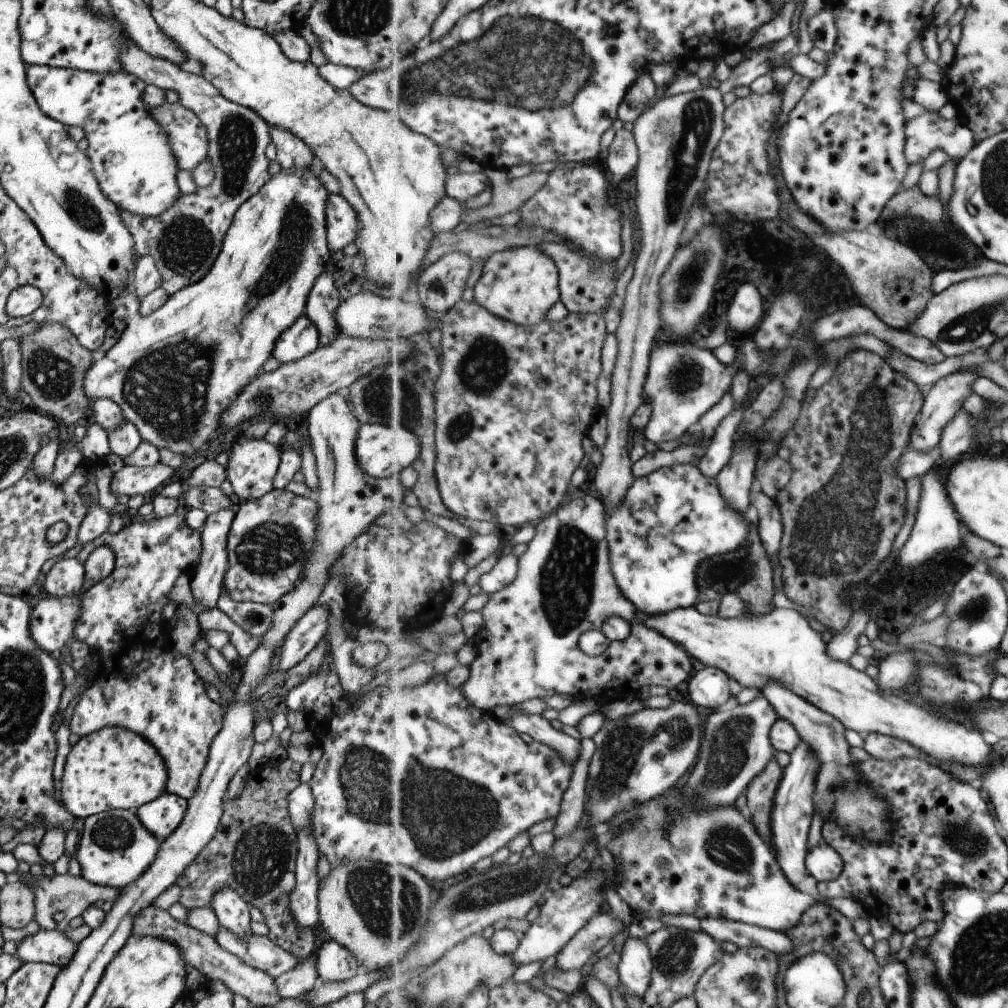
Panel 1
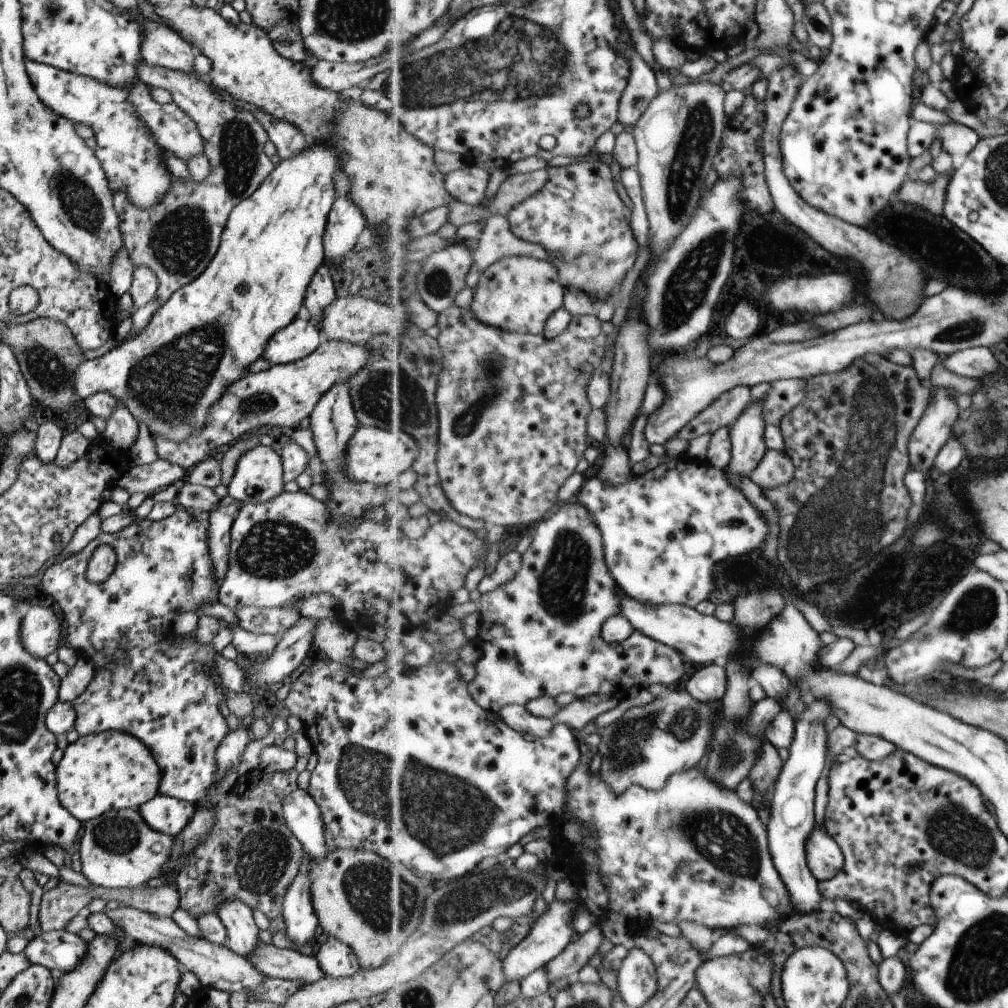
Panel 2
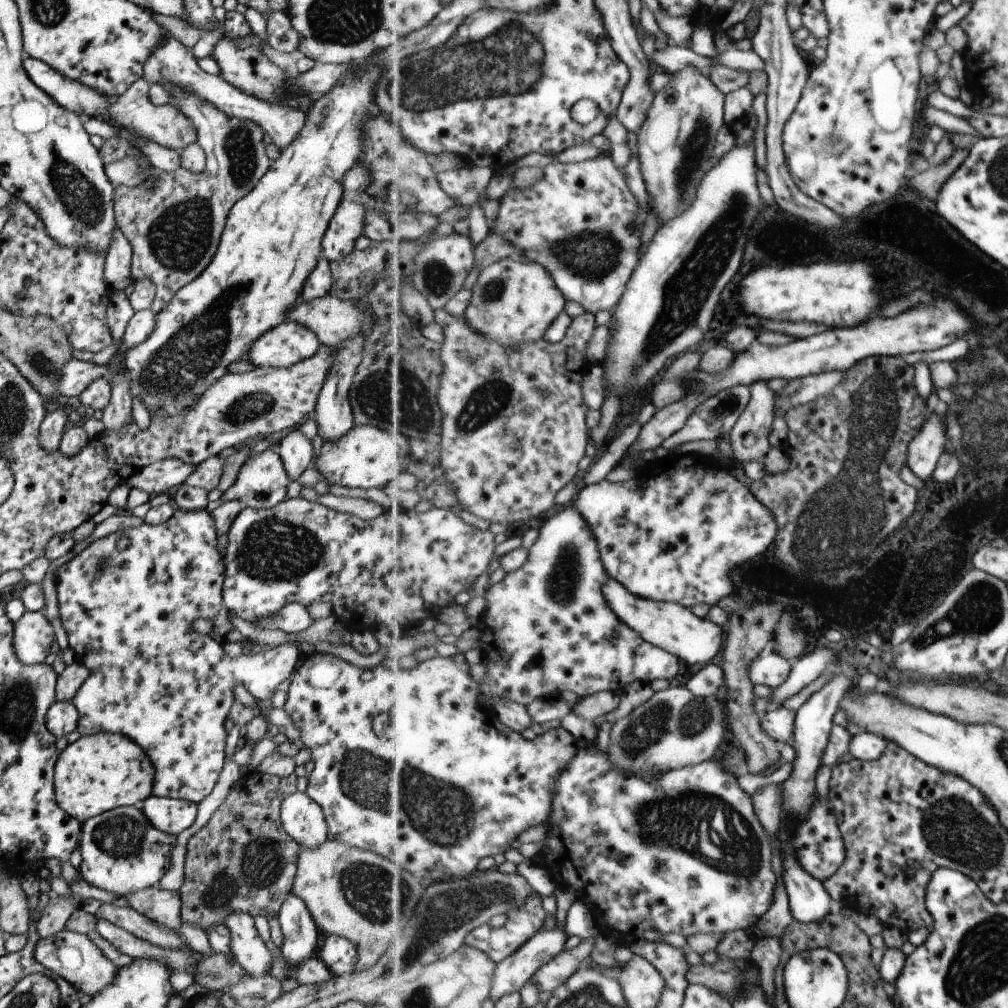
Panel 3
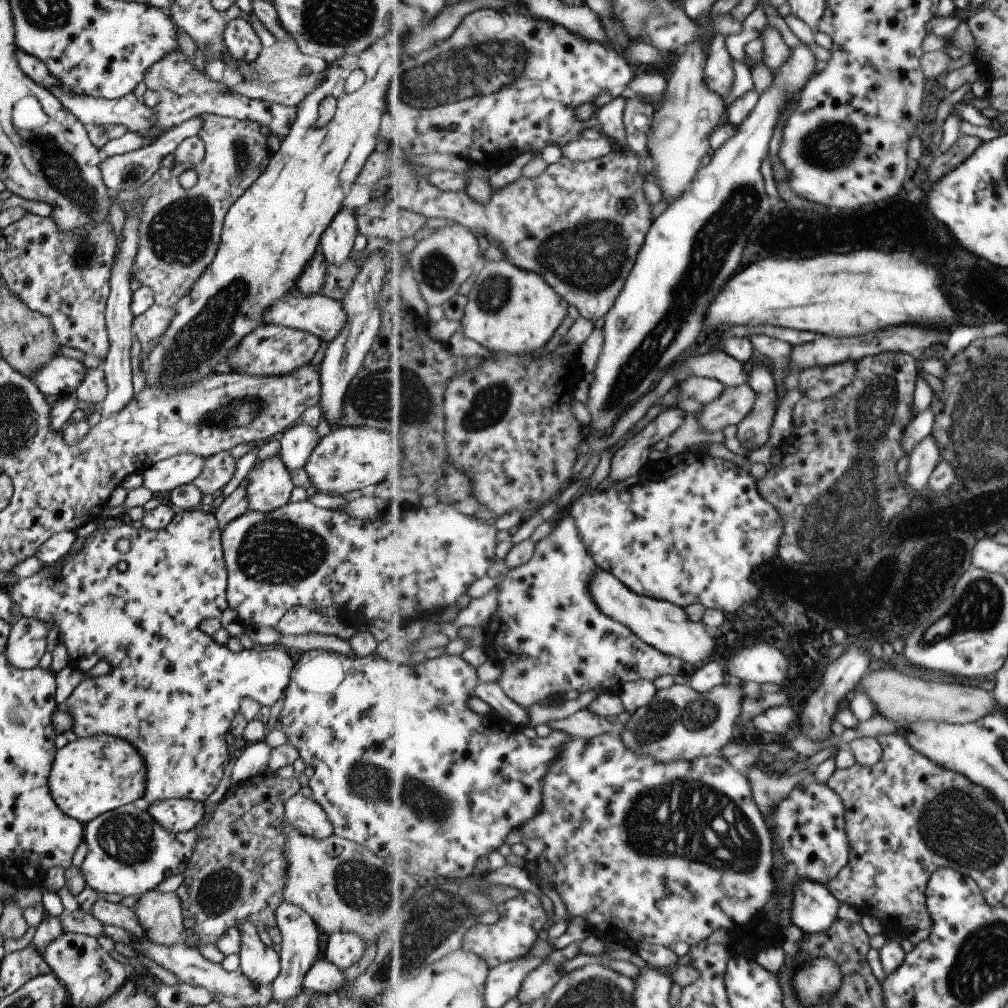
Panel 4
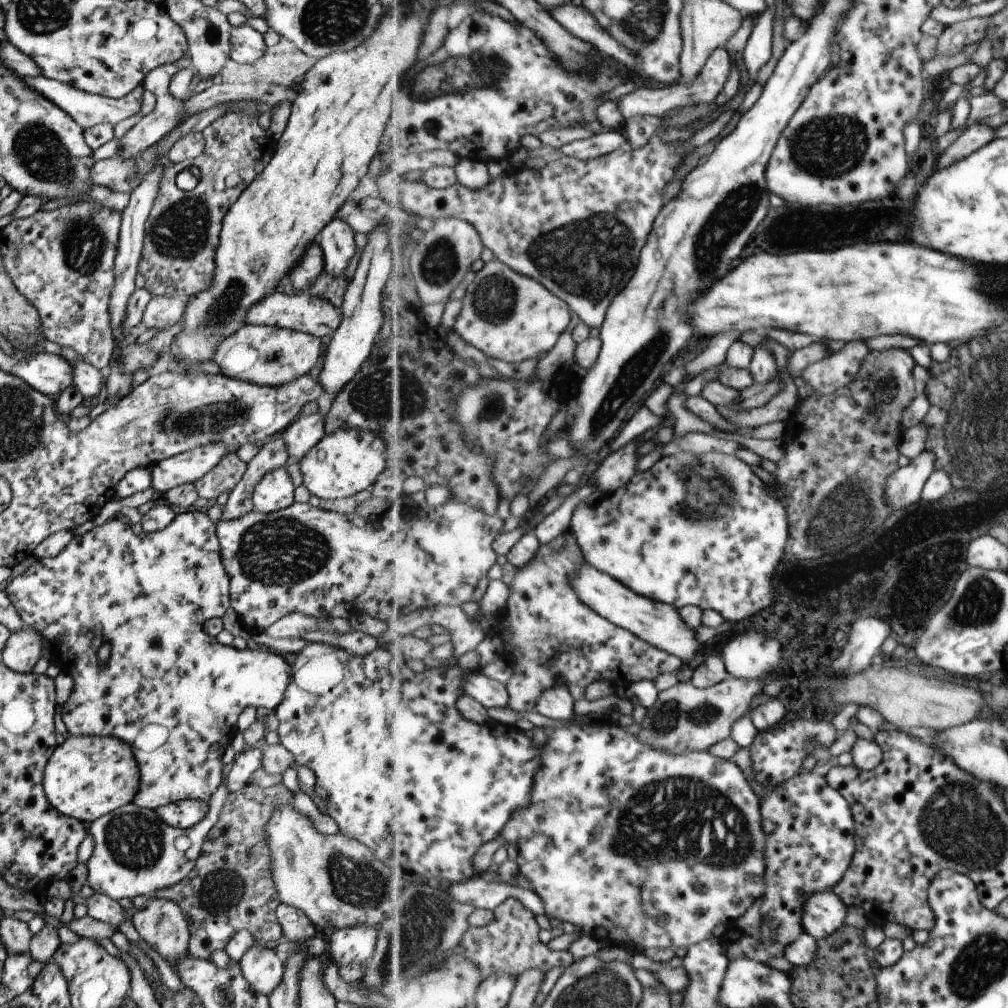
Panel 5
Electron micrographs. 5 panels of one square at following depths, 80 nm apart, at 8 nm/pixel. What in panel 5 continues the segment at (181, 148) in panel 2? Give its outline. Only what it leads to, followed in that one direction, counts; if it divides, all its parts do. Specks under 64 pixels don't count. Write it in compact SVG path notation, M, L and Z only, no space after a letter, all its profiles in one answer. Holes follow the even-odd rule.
M41 75L36 77L22 77L28 87L36 90L36 93L43 95L48 101L51 101L58 109L66 112L82 129L107 123L110 125L117 124L120 120L125 120L133 114L139 112L141 104L141 94L144 88L137 85L131 92L118 99L110 99L98 94L86 93L72 86L61 84L53 79L45 78Z

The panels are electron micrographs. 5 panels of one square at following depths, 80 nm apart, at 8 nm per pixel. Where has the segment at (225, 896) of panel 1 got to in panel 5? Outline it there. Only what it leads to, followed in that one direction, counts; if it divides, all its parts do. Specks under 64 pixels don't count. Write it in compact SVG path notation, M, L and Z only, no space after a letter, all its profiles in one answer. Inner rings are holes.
M253 943L238 960L242 977L255 993L267 995L282 980L283 965L273 949Z

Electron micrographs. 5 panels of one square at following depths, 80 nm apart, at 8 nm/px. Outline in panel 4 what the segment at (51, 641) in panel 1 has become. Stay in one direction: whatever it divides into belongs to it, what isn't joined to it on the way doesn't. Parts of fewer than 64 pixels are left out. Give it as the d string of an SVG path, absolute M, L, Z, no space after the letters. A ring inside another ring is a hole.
M20 617L10 625L5 654L15 668L32 669L50 644L49 626L36 618Z

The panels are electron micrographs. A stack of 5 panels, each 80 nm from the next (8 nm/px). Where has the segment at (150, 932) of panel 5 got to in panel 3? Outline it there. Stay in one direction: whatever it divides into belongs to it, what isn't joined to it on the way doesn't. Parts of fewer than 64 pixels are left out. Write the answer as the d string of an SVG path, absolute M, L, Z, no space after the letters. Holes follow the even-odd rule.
M158 883L143 890L123 895L126 905L150 918L153 922L178 929L180 917L180 896L178 891L159 888Z

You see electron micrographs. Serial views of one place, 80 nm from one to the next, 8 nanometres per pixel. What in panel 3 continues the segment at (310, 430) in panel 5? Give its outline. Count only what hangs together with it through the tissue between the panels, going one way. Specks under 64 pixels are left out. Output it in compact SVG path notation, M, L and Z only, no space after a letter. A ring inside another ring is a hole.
M300 430L292 431L278 443L279 458L289 481L296 481L299 475L310 466L313 458L311 439Z

